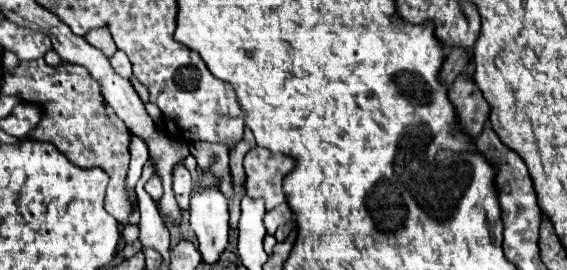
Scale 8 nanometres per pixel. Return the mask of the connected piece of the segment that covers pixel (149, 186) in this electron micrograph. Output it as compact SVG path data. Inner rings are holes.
M152 175L152 177L146 181L144 191L152 197L154 203L158 203L158 199L162 197L162 183L160 183L160 179L156 179L156 175Z

